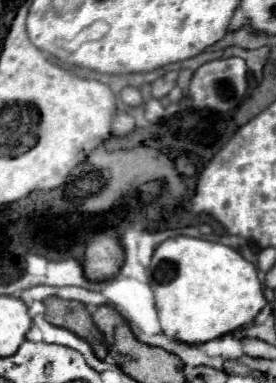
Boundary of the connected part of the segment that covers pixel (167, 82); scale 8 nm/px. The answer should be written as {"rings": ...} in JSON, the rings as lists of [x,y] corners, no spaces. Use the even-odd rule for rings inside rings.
{"rings":[[[168,72],[166,76],[162,76],[160,80],[156,80],[154,84],[152,84],[152,96],[154,98],[162,98],[162,96],[166,96],[174,86],[176,86],[176,72]]]}

